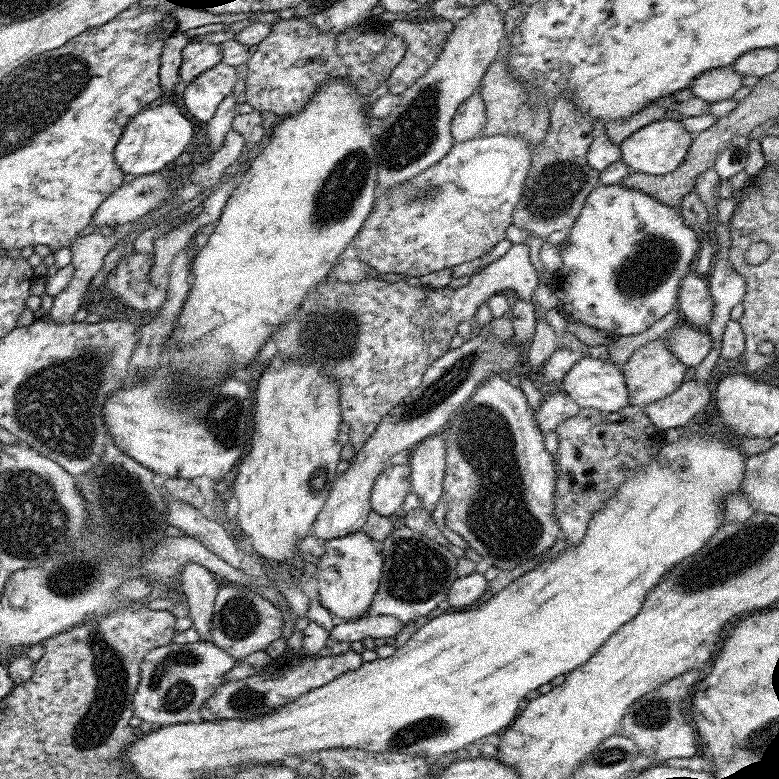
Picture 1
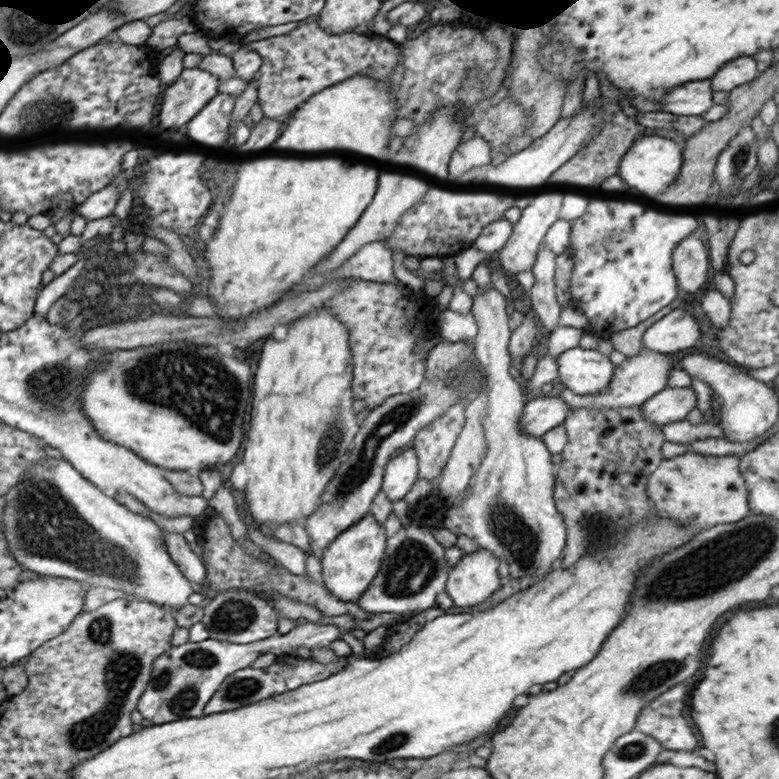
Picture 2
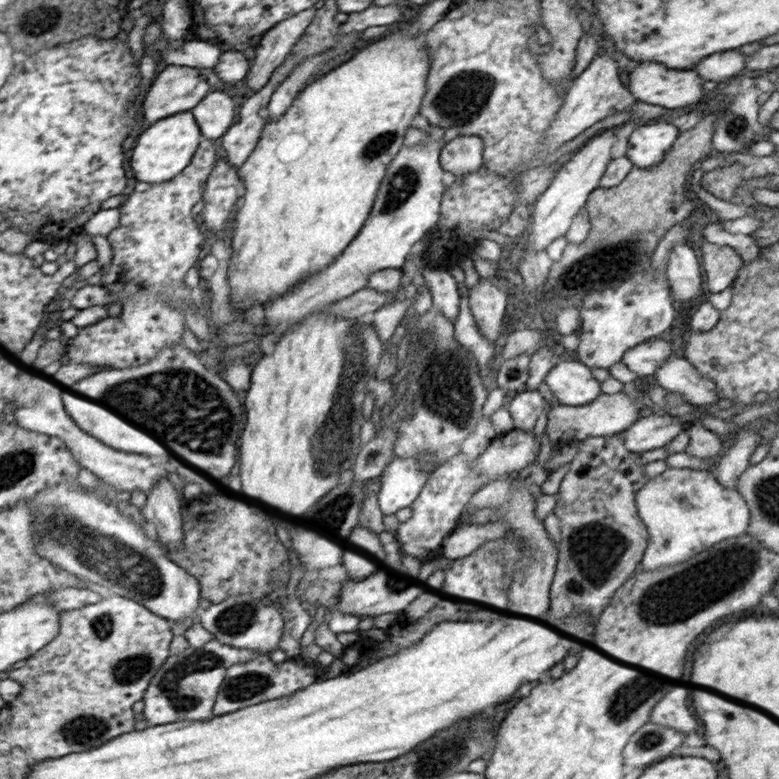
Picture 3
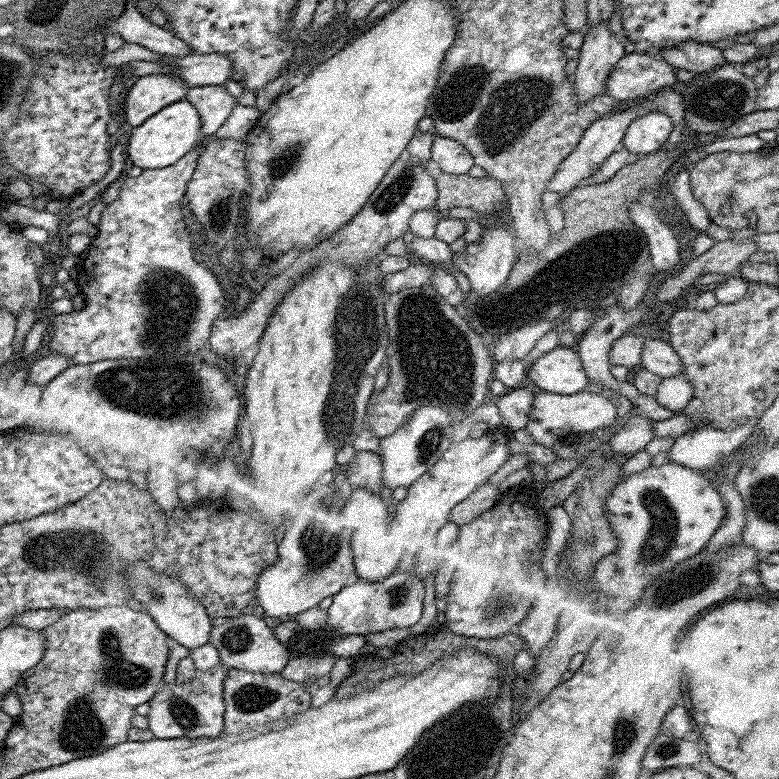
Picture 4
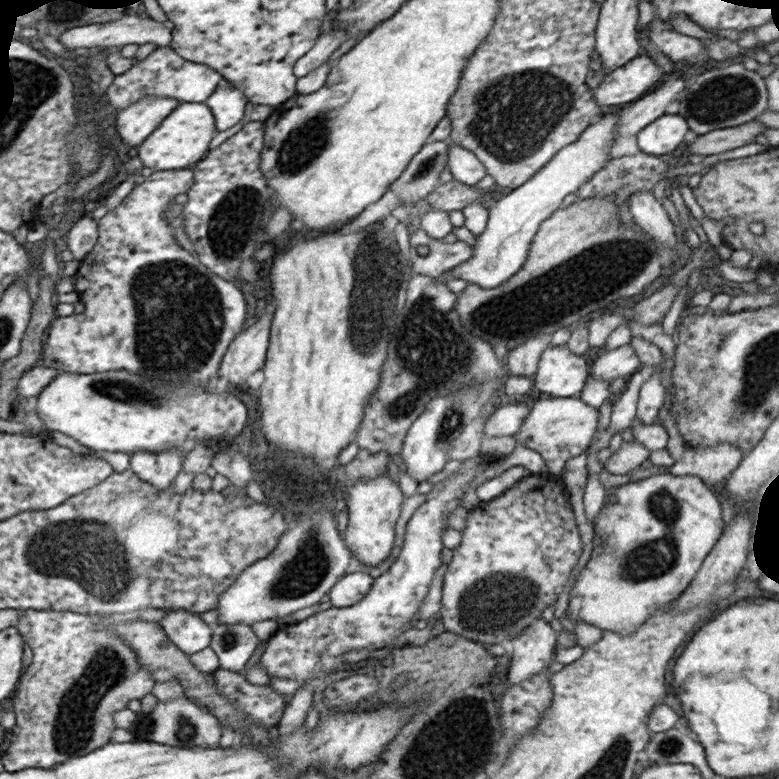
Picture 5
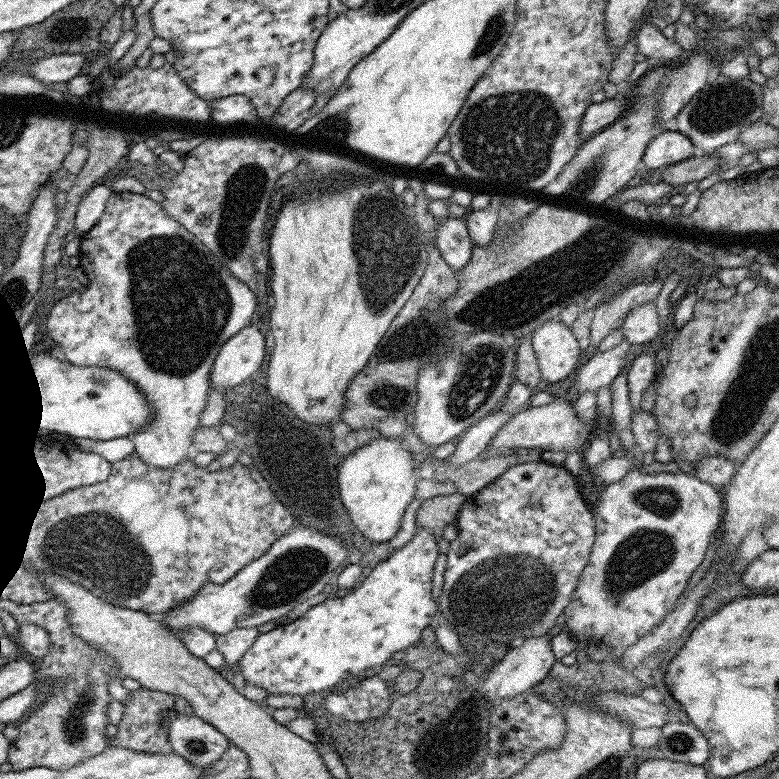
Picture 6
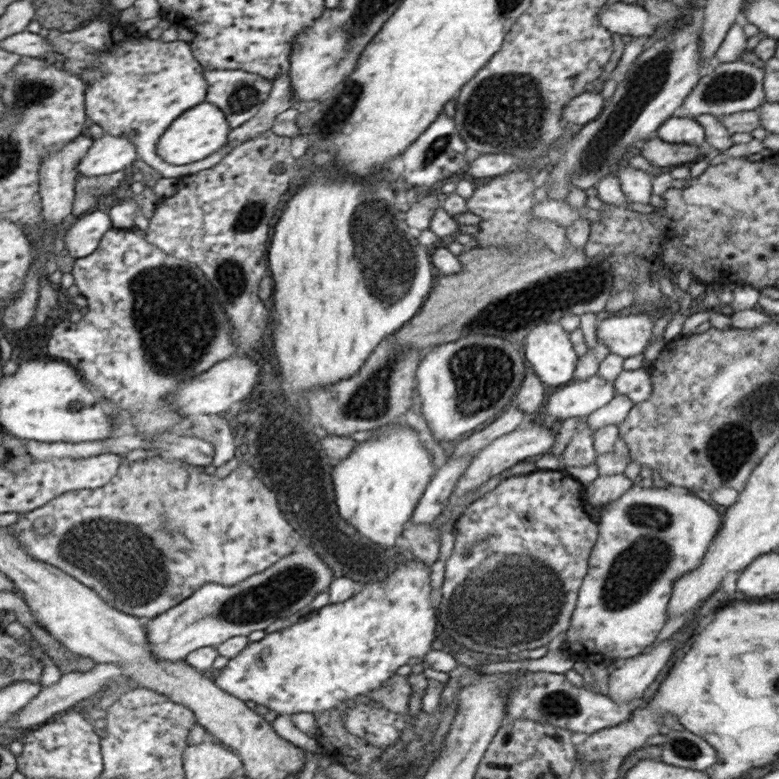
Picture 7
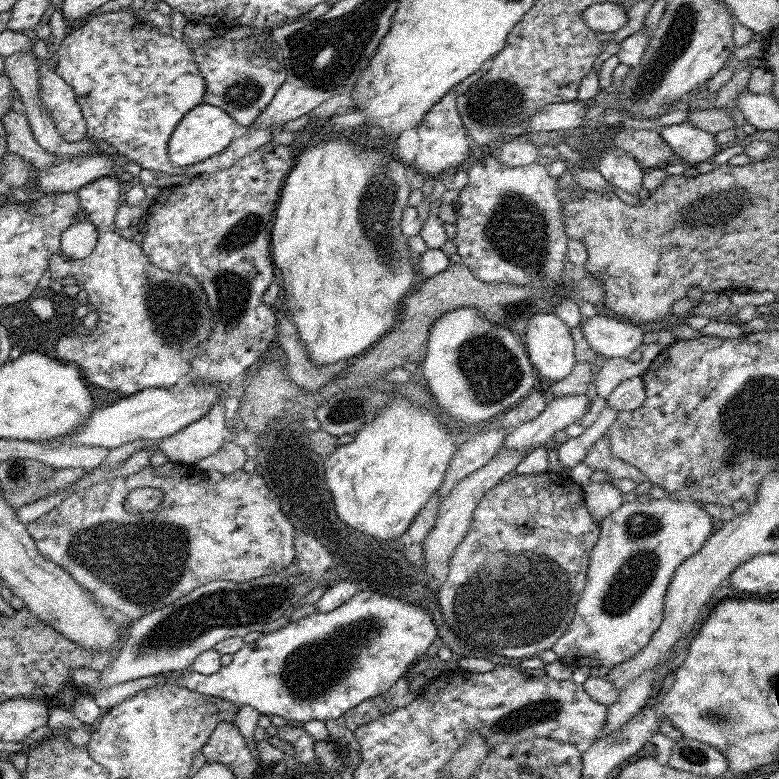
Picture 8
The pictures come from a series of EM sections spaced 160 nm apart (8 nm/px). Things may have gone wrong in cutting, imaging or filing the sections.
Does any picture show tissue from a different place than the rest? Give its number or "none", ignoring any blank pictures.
none

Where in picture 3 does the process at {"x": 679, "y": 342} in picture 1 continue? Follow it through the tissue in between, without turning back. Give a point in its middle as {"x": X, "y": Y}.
{"x": 644, "y": 360}

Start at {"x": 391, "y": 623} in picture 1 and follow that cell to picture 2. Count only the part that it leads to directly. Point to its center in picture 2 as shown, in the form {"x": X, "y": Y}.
{"x": 182, "y": 682}

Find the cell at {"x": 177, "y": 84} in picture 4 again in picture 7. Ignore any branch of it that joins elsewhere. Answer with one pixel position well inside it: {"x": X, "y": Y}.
{"x": 110, "y": 154}

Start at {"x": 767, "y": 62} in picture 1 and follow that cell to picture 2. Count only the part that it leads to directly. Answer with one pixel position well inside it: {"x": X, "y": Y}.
{"x": 743, "y": 71}

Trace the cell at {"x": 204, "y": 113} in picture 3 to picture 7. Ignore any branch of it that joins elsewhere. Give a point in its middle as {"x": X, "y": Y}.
{"x": 240, "y": 95}

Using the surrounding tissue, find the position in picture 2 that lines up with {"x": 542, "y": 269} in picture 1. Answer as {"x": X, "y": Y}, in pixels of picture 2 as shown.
{"x": 543, "y": 254}

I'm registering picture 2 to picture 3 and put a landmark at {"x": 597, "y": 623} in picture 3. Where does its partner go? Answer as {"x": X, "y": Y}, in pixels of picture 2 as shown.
{"x": 602, "y": 608}

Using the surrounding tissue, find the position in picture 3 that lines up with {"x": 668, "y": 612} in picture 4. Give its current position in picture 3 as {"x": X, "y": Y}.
{"x": 671, "y": 626}

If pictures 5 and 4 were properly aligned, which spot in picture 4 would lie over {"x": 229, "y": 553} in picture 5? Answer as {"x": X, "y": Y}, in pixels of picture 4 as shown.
{"x": 237, "y": 556}

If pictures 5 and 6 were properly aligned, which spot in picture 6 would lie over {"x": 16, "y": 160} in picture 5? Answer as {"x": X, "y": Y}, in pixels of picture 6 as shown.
{"x": 20, "y": 130}

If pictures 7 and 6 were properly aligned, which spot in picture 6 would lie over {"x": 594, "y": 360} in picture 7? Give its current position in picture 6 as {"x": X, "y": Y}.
{"x": 596, "y": 348}

